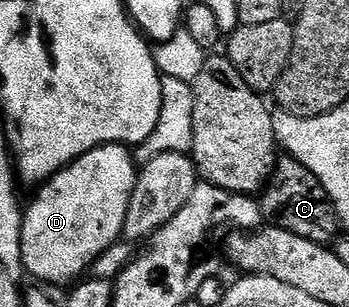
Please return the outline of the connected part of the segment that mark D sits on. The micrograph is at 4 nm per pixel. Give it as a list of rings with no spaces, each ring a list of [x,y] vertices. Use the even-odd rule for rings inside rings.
[[[105,144],[40,185],[41,193],[29,208],[27,204],[27,214],[21,217],[21,264],[26,273],[49,284],[80,281],[95,261],[122,239],[138,175],[138,165],[126,145]]]

